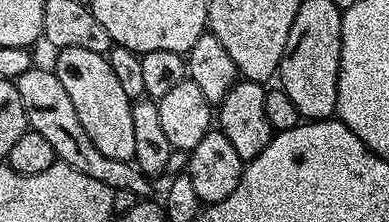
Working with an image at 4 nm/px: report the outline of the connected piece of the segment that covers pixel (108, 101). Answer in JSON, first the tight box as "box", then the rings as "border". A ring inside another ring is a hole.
{"box":[54,49,135,161],"border":[[[62,49],[56,51],[54,57],[55,73],[59,81],[62,81],[87,136],[98,147],[99,152],[118,161],[135,160],[133,100],[126,97],[126,92],[118,82],[118,77],[114,77],[114,69],[110,69],[107,58],[98,53],[90,53],[90,49]]]}

